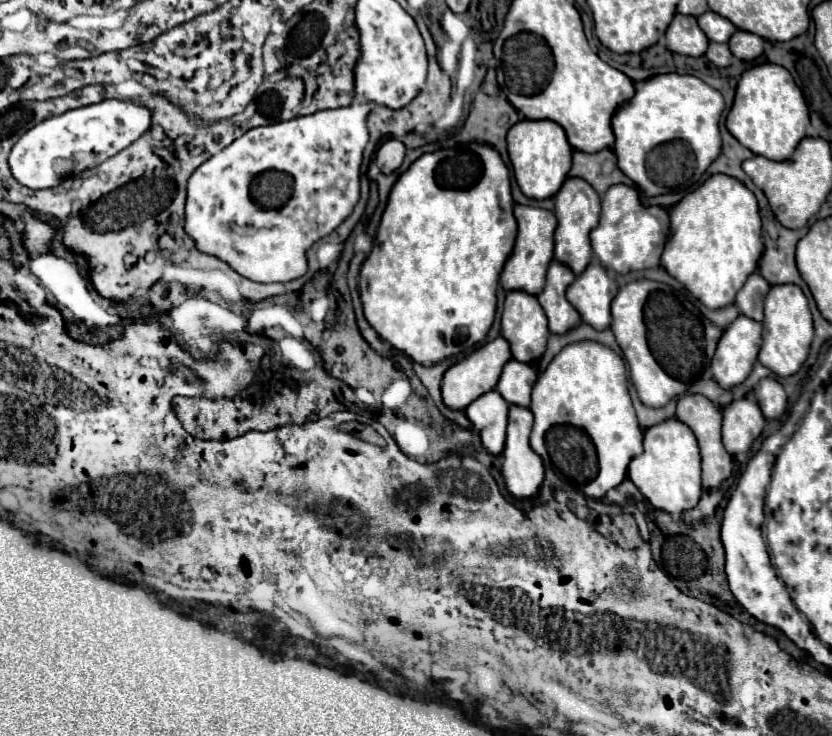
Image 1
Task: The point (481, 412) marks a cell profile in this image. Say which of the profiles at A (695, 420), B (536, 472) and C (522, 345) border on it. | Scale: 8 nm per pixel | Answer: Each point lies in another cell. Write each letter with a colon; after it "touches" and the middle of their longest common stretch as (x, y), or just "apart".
A: apart
B: touches (506, 430)
C: apart

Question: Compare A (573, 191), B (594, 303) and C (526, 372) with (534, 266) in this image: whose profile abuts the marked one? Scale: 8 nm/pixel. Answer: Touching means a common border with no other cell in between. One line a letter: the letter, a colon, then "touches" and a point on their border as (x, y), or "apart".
A: touches (554, 233)
B: apart
C: apart

